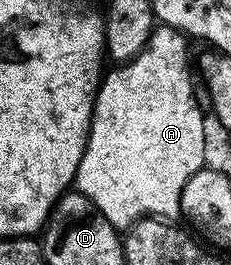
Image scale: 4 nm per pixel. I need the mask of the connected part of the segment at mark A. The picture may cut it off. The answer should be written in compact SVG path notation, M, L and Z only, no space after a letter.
M159 24L150 34L148 43L132 58L132 60L119 64L114 70L103 76L102 84L98 86L98 94L94 100L94 118L90 120L90 137L86 141L86 150L82 156L84 162L84 177L86 173L86 186L84 192L88 199L114 224L115 229L125 231L136 221L144 217L159 219L177 218L182 211L182 192L184 183L192 179L199 169L207 164L206 161L206 121L202 118L202 109L198 106L198 97L194 94L194 85L190 82L190 69L192 73L192 53L188 46L186 34L164 24Z

